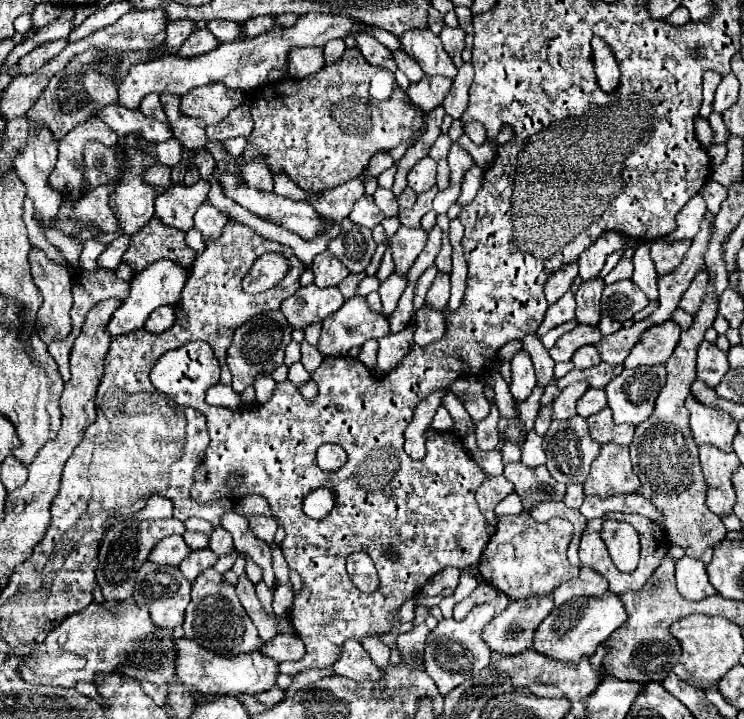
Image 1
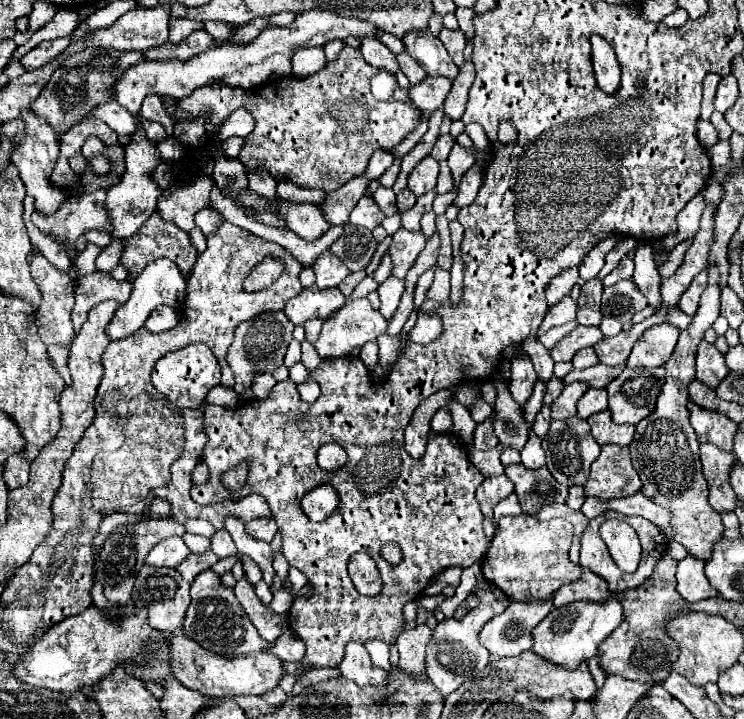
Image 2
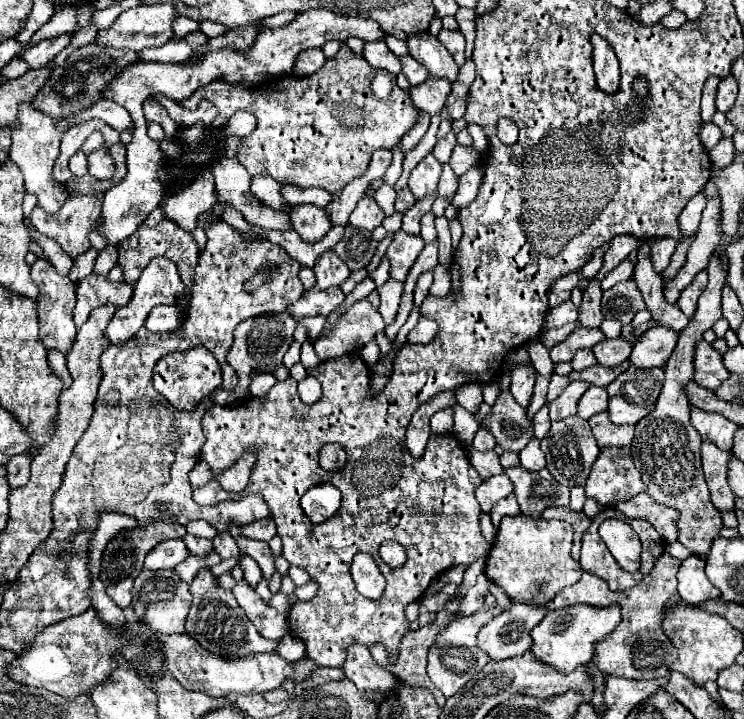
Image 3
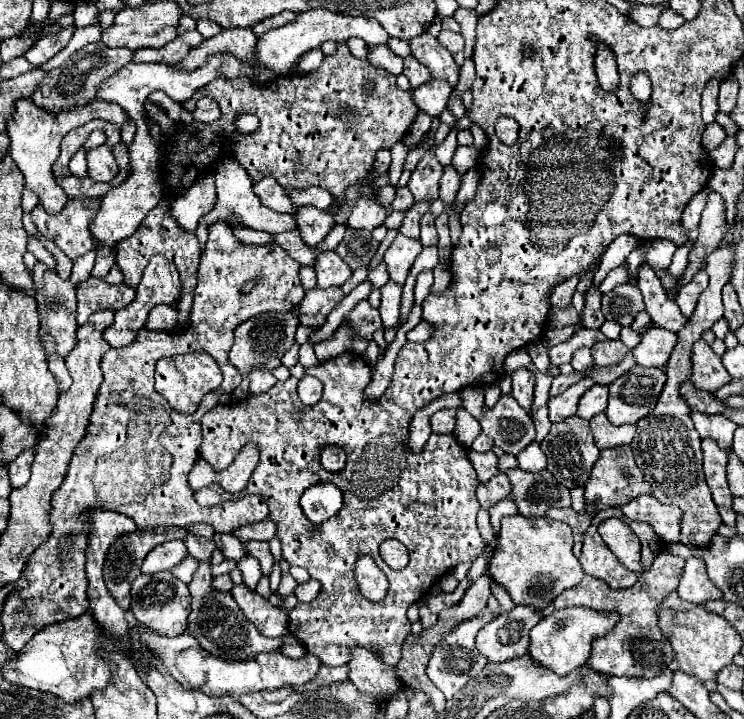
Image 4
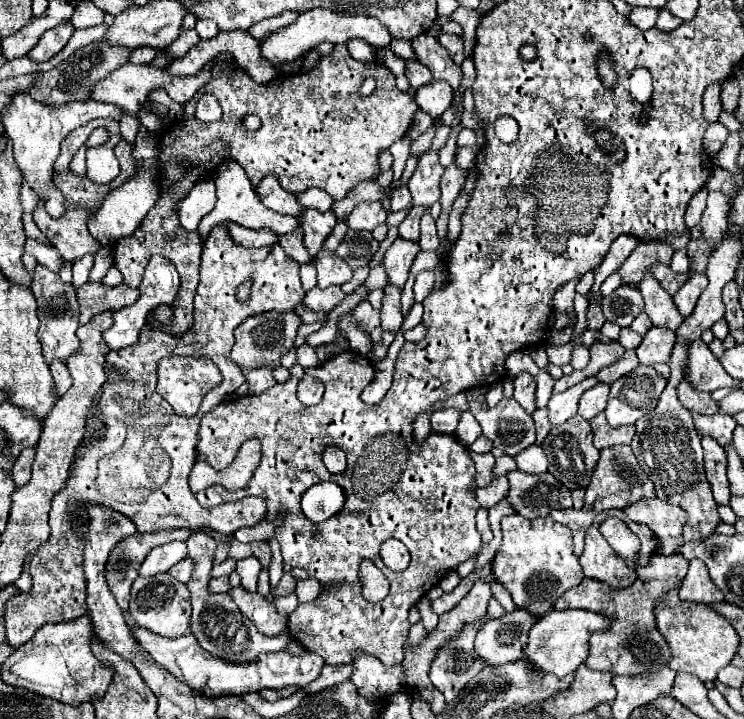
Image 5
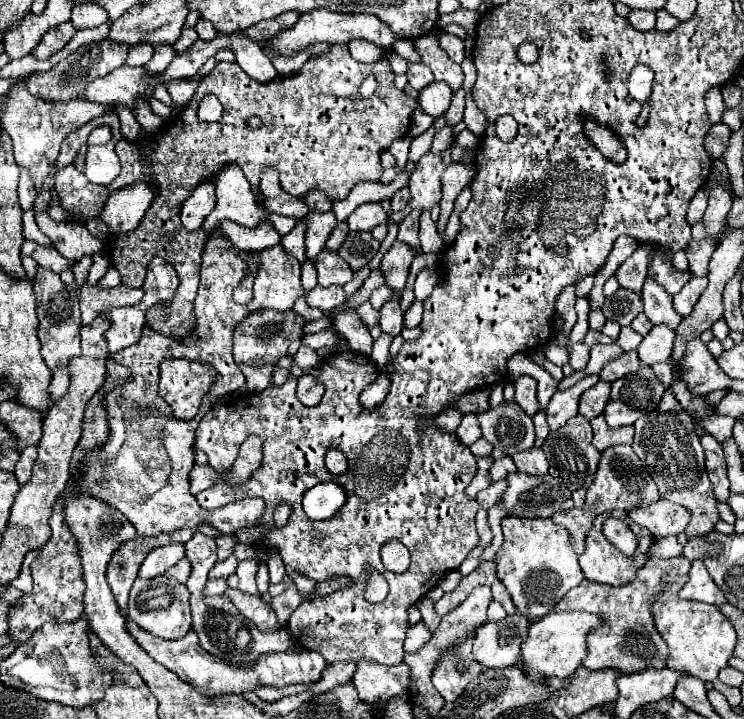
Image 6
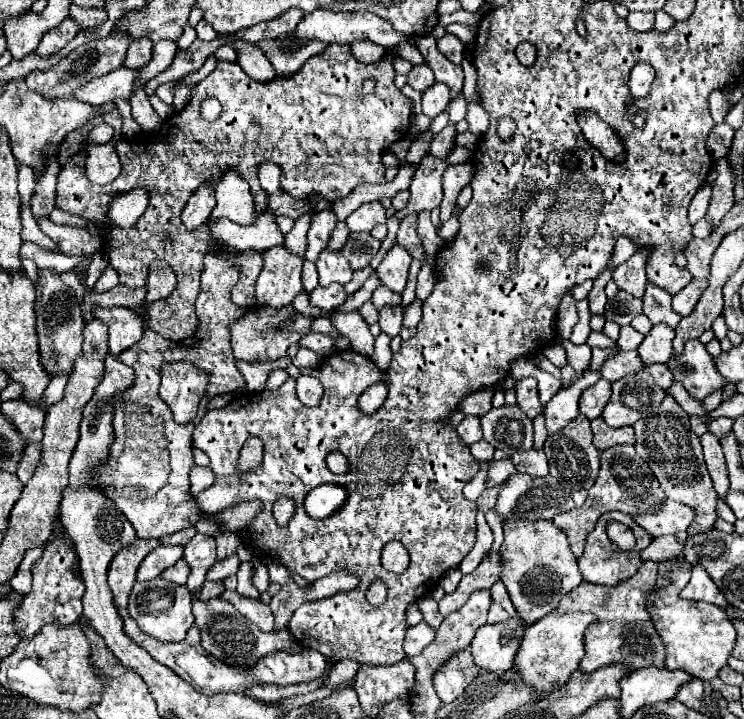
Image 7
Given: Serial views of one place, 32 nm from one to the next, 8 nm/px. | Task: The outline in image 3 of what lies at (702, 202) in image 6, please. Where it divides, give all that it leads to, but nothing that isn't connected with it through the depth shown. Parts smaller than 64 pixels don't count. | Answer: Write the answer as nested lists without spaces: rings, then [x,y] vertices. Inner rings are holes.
[[[696,194],[688,204],[686,208],[680,212],[678,216],[678,224],[680,224],[680,232],[682,232],[682,238],[688,238],[696,232],[698,224],[700,224],[700,216],[702,216],[702,210],[706,206],[706,198],[704,194]]]

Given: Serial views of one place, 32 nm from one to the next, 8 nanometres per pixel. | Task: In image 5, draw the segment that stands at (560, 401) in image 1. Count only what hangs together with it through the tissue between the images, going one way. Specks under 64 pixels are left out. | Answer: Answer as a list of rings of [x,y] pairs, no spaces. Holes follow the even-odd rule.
[[[590,376],[590,378],[584,378],[582,382],[578,382],[576,386],[568,388],[566,392],[554,394],[554,396],[550,398],[550,402],[548,402],[548,420],[550,420],[550,424],[552,424],[552,426],[558,426],[558,424],[566,422],[568,418],[576,416],[580,396],[582,396],[588,388],[592,388],[594,384],[598,384],[598,382],[596,382],[594,376]]]

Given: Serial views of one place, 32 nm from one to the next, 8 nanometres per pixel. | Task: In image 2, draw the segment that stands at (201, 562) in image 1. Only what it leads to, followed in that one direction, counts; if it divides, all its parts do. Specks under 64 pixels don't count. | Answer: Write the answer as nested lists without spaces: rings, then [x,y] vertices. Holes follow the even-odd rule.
[[[206,550],[202,554],[190,554],[182,564],[176,566],[176,570],[184,576],[184,580],[192,582],[202,570],[212,568],[218,562],[218,556],[212,550]]]

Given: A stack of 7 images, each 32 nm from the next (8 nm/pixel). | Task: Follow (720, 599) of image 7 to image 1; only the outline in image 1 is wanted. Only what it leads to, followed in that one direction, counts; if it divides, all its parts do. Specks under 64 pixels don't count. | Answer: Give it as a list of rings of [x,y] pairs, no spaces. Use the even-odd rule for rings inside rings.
[[[688,556],[676,560],[676,582],[678,592],[686,600],[702,600],[716,594],[716,588],[712,588],[708,580],[706,566],[700,560],[692,560]]]

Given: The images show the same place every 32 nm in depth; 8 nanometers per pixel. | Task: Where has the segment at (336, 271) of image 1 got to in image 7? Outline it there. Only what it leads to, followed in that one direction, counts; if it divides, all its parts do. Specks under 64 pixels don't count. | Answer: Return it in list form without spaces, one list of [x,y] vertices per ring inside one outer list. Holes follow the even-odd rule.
[[[322,250],[316,260],[316,266],[318,266],[318,276],[320,276],[320,286],[330,286],[332,282],[346,284],[352,280],[350,264],[340,252]]]

